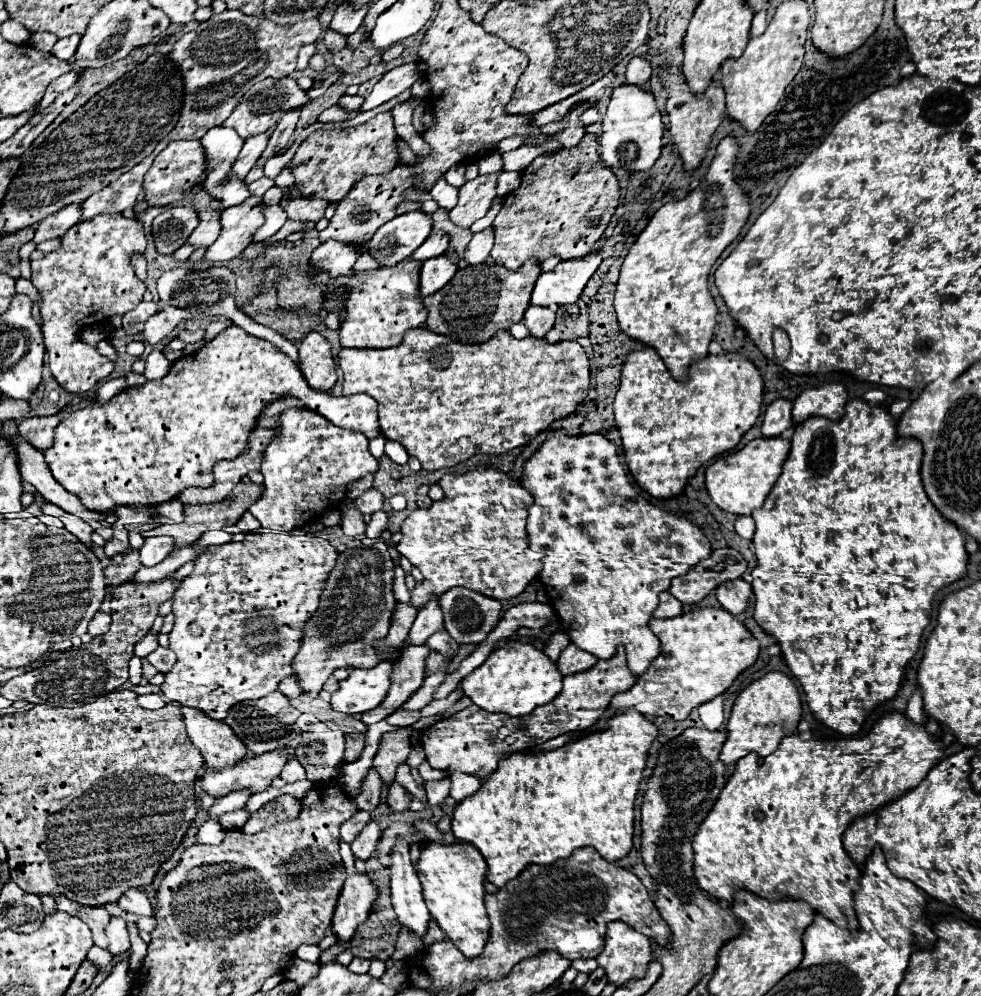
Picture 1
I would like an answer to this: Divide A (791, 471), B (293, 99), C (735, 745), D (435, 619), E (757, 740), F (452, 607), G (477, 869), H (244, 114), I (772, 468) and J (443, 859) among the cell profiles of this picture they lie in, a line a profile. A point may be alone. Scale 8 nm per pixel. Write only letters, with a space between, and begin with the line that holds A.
A
B H
C E
D
F
G J
I

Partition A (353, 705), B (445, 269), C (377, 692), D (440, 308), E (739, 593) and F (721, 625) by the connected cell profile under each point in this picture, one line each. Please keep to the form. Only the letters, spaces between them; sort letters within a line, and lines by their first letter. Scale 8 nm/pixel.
A C
B
D
E
F

